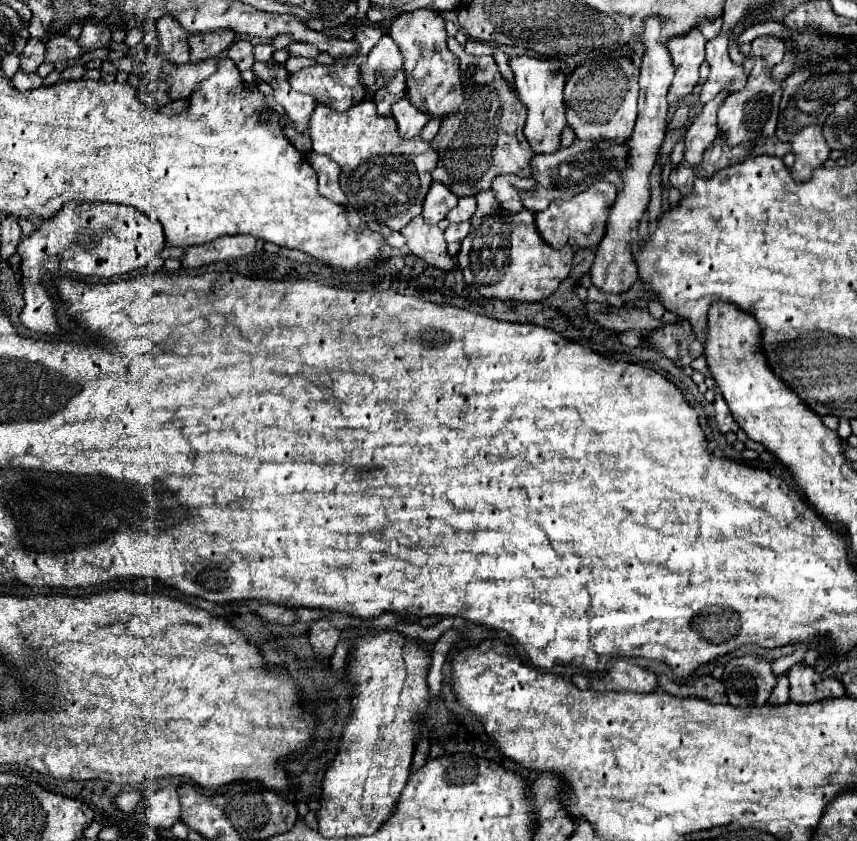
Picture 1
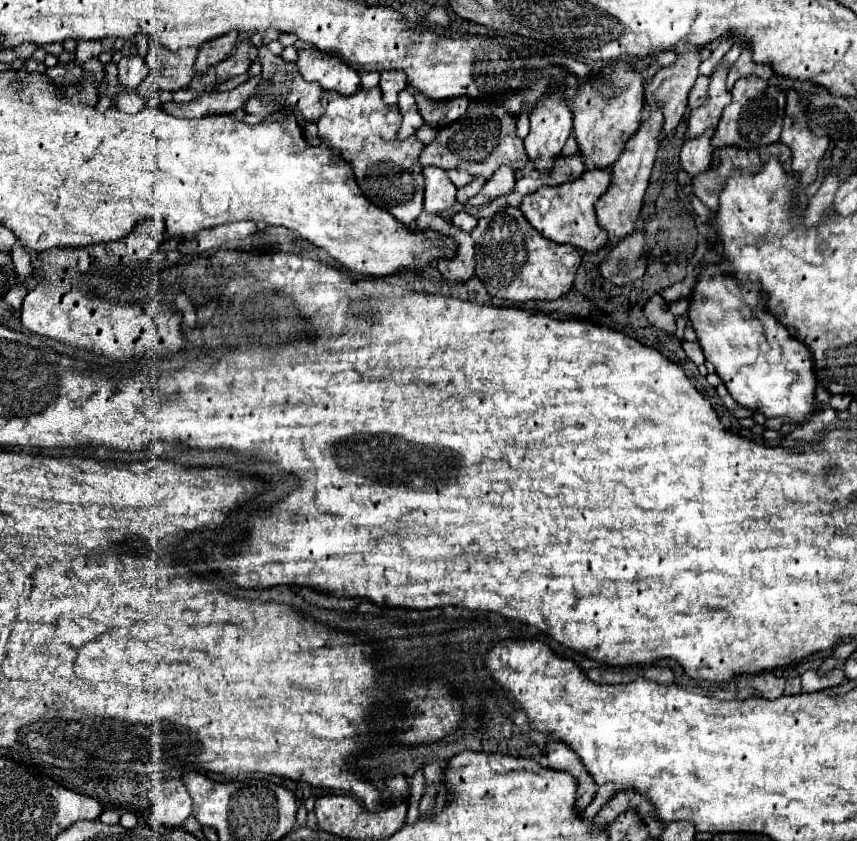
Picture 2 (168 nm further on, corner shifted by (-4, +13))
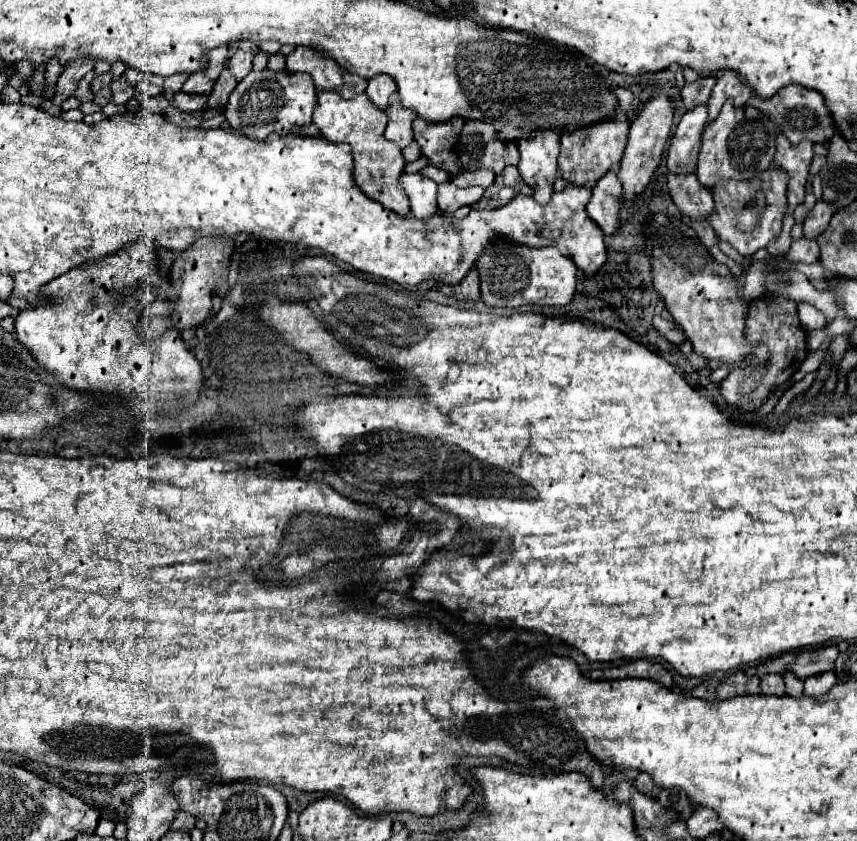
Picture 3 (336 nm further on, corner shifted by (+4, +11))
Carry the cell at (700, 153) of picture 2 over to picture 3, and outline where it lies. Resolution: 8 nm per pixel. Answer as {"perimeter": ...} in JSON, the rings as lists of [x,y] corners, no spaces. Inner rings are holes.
{"perimeter":[[[667,174],[667,186],[677,208],[693,218],[709,216],[713,212],[711,190],[705,188],[697,176],[691,174]]]}

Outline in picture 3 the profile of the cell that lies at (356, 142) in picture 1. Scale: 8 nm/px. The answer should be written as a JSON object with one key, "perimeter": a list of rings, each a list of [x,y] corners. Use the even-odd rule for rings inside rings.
{"perimeter":[[[319,92],[317,96],[317,108],[313,112],[313,122],[317,124],[317,128],[321,130],[323,138],[329,140],[329,142],[347,142],[353,150],[353,178],[359,186],[359,190],[369,196],[371,200],[379,202],[381,206],[393,210],[395,214],[399,216],[409,216],[411,208],[409,208],[409,198],[405,194],[405,190],[401,188],[399,184],[399,176],[403,174],[403,166],[405,166],[405,158],[401,154],[401,148],[397,148],[397,144],[385,140],[383,136],[383,130],[385,130],[385,124],[387,124],[387,114],[383,110],[379,110],[369,98],[367,94],[357,94],[349,100],[341,98],[337,92]]]}

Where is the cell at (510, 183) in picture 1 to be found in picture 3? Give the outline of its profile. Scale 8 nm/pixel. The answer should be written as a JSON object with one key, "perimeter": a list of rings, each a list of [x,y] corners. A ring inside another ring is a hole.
{"perimeter":[[[447,182],[447,184],[439,186],[437,202],[439,202],[441,210],[445,210],[447,214],[451,214],[451,212],[455,212],[461,206],[471,206],[477,200],[481,200],[483,192],[485,190],[477,188],[477,186],[473,186],[473,188],[457,188],[455,184]]]}

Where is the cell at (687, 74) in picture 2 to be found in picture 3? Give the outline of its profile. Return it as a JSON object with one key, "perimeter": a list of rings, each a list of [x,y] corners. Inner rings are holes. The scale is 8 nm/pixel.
{"perimeter":[[[657,92],[651,96],[649,102],[641,104],[637,108],[637,114],[631,122],[631,132],[629,132],[629,142],[619,166],[619,180],[623,182],[623,200],[631,200],[637,194],[641,194],[645,190],[645,186],[649,184],[661,156],[665,150],[665,144],[669,140],[671,134],[671,120],[673,120],[673,102],[665,92]]]}

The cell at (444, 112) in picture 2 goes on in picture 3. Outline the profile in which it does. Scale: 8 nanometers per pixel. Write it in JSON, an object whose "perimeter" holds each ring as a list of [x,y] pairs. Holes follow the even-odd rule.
{"perimeter":[[[419,116],[413,120],[415,140],[421,146],[421,152],[431,160],[431,164],[445,168],[453,176],[457,176],[459,172],[457,168],[453,168],[453,154],[449,148],[457,140],[463,122],[463,118],[453,118],[447,122],[427,122]]]}

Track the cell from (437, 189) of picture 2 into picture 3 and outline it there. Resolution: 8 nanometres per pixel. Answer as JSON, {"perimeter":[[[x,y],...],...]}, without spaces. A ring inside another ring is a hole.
{"perimeter":[[[403,174],[401,186],[411,200],[411,214],[417,220],[427,220],[437,214],[437,184],[423,174]]]}

